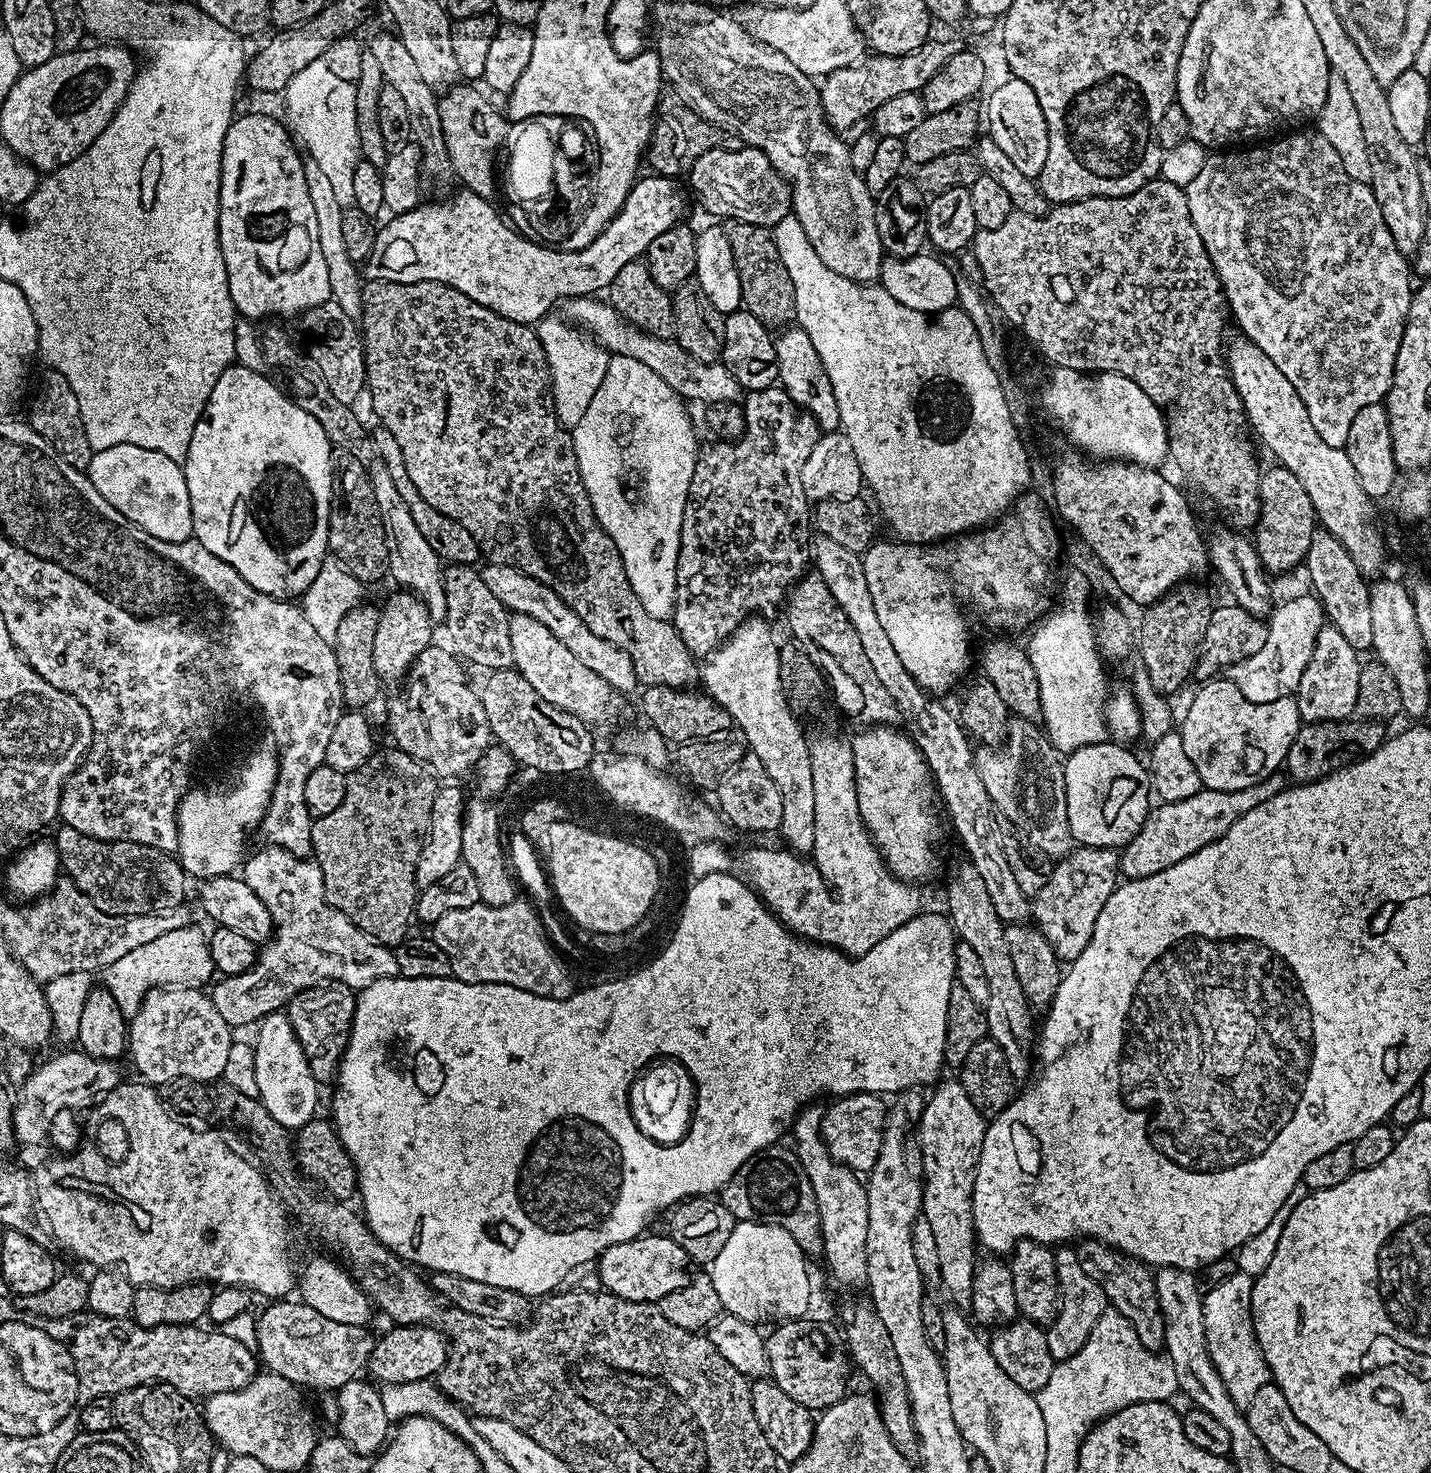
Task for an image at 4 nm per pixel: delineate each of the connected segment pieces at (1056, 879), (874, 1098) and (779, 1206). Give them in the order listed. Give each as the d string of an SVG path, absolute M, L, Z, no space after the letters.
M1077 847L1067 856L1057 859L1052 873L1047 873L1042 890L1031 897L1032 920L1035 927L1050 942L1061 962L1071 962L1086 950L1094 934L1094 922L1106 906L1106 898L1116 889L1120 871L1120 853L1115 848Z
M855 1092L833 1099L832 1105L824 1112L824 1121L820 1123L820 1132L832 1159L857 1174L871 1172L874 1162L878 1162L878 1152L882 1150L886 1107L880 1100L883 1099L875 1092Z
M768 1146L756 1156L750 1157L736 1171L718 1193L720 1203L727 1206L737 1222L745 1220L755 1224L778 1226L790 1234L794 1244L805 1257L819 1257L824 1251L824 1238L820 1229L820 1211L810 1178L802 1170L802 1162L791 1147Z

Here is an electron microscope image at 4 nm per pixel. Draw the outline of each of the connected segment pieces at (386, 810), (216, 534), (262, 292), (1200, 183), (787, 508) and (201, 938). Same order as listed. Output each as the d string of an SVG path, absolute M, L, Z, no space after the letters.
M389 747L389 752L377 751L367 764L347 773L346 798L338 810L312 821L312 851L322 870L324 893L328 905L350 918L354 926L366 930L378 942L395 946L409 935L416 911L416 863L422 841L432 825L434 798L438 791L435 775L420 761L401 748Z
M233 366L225 370L214 382L214 390L210 394L204 413L194 426L194 434L190 438L190 450L182 465L186 486L190 490L190 510L192 511L192 535L210 554L222 558L250 585L262 594L272 596L276 600L291 601L303 597L304 591L318 578L318 570L322 570L322 562L329 555L328 523L330 522L330 502L332 501L332 470L334 467L334 447L323 433L323 428L311 416L300 409L292 397L280 393L268 381L269 377L263 372L246 370Z
M252 112L249 116L237 115L233 119L230 130L226 130L226 142L222 146L218 238L220 239L222 258L226 262L226 278L228 279L232 305L243 319L253 322L264 322L269 318L282 318L280 316L297 315L296 317L299 317L301 314L309 312L314 306L332 299L330 274L326 270L326 258L322 258L322 246L318 246L318 218L314 218L314 205L310 203L310 190L306 190L304 160L296 153L297 145L290 135L289 129L281 121L280 124L274 117L263 116L260 112Z
M1300 130L1289 131L1292 133L1281 140L1269 139L1264 142L1269 144L1261 143L1243 150L1216 150L1205 155L1202 170L1194 174L1194 182L1186 186L1188 205L1190 218L1206 246L1208 257L1216 267L1231 319L1236 319L1246 339L1254 342L1254 346L1258 346L1258 350L1262 350L1262 354L1266 354L1266 358L1270 358L1270 362L1274 362L1274 366L1286 374L1290 386L1298 390L1298 398L1302 398L1306 414L1310 414L1310 422L1314 422L1314 430L1318 430L1318 438L1335 448L1344 448L1350 438L1350 422L1354 422L1358 410L1381 403L1388 394L1394 374L1394 358L1398 358L1398 346L1402 342L1402 330L1410 310L1414 283L1409 261L1400 253L1398 246L1394 246L1394 238L1386 226L1386 218L1382 218L1382 210L1374 198L1371 183L1355 180L1346 174L1337 151L1319 131L1296 131Z
M779 386L763 388L757 392L748 392L743 397L742 403L746 418L744 436L740 440L731 442L712 442L709 448L701 447L699 449L696 457L696 470L694 478L690 482L688 501L682 518L680 558L676 567L676 606L672 610L671 619L676 625L678 634L694 654L701 654L700 652L704 651L707 653L709 650L715 649L717 645L727 640L736 631L736 625L741 623L745 617L749 614L759 613L756 611L763 606L764 596L762 593L756 592L756 587L763 580L772 584L773 598L783 601L786 596L786 589L795 585L796 581L801 579L810 568L810 541L814 536L814 528L810 523L810 501L806 498L806 490L802 490L802 466L806 466L806 458L810 458L810 450L814 450L817 440L822 435L818 422L814 422L811 414L806 409L797 406L794 398L790 398L790 394L786 394L783 388Z
M189 926L170 930L170 934L162 934L162 938L154 938L154 942L146 942L146 946L130 950L130 954L118 958L118 962L103 969L102 984L110 994L114 994L118 1010L122 1010L124 1017L131 1018L139 1010L144 996L152 988L176 985L203 989L213 983L216 975L217 970L214 958L210 954L208 936L200 933L196 926Z

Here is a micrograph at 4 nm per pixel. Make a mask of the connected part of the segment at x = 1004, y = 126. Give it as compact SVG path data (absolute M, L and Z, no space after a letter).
M1008 78L988 96L988 112L986 108L986 132L998 146L1013 160L1014 166L1022 170L1022 174L1039 177L1042 166L1046 162L1048 149L1048 131L1046 118L1042 114L1042 106L1038 106L1038 98L1034 98L1034 90L1026 86L1026 82Z

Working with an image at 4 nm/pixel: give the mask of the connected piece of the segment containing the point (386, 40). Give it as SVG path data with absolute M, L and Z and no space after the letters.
M390 32L390 34L380 34L366 44L367 51L373 54L378 61L378 66L382 69L385 84L388 84L397 90L406 105L406 111L410 118L410 130L412 131L412 140L420 148L420 158L422 168L425 173L432 176L440 176L451 173L452 167L448 161L448 151L446 142L442 134L442 122L440 121L440 106L435 89L429 86L422 74L419 73L419 67L410 56L408 50L400 38Z

